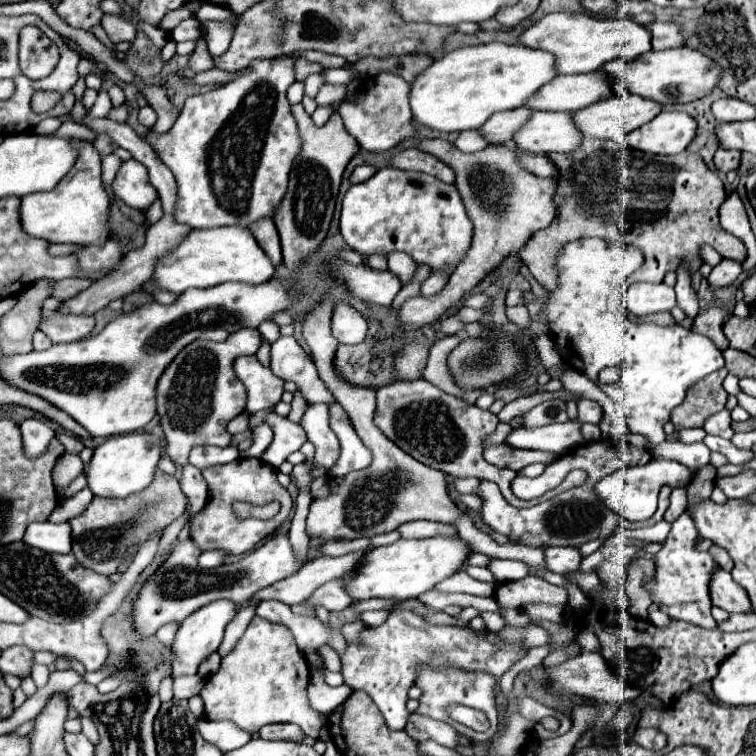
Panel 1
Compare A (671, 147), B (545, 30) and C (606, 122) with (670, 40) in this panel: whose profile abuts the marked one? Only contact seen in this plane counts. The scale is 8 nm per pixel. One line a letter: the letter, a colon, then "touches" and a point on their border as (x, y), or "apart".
A: apart
B: touches (650, 36)
C: apart

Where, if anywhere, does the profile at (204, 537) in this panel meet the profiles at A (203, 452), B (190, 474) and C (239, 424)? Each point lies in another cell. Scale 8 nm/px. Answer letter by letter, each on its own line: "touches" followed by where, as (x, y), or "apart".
A: touches (221, 463)
B: touches (204, 502)
C: apart

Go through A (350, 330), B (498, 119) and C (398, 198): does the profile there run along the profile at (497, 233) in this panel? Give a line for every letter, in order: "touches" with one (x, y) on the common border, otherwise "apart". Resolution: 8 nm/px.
A: apart
B: touches (498, 144)
C: touches (469, 222)

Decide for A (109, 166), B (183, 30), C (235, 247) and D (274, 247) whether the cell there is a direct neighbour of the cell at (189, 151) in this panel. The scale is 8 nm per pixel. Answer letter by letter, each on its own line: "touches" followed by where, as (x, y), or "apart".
A: apart
B: apart
C: touches (220, 226)
D: touches (258, 220)

